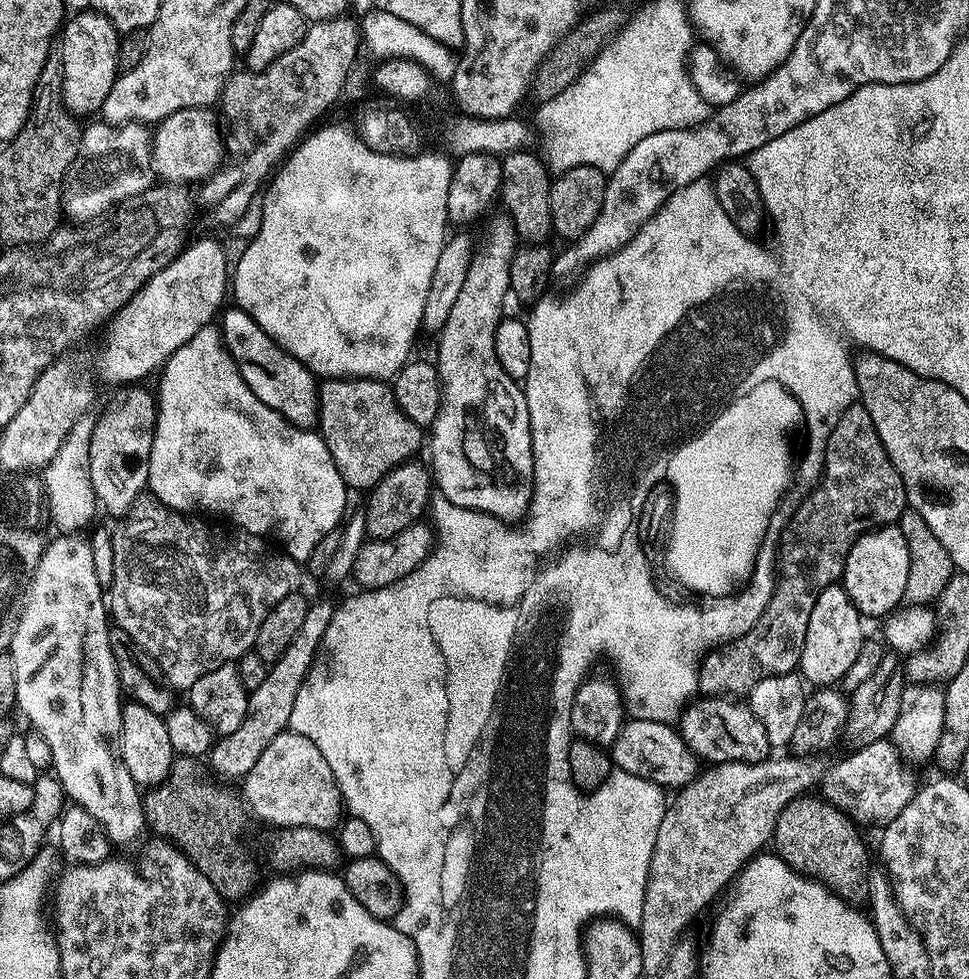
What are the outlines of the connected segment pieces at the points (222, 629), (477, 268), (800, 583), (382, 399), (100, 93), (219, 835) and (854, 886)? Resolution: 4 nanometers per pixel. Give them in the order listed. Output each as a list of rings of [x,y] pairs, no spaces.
[[[141,498],[133,504],[128,515],[123,517],[121,524],[124,525],[112,532],[114,578],[110,585],[111,619],[114,621],[115,627],[128,629],[128,633],[136,639],[136,643],[144,645],[145,650],[158,662],[158,666],[162,666],[162,674],[169,684],[177,690],[192,688],[194,682],[198,682],[198,678],[202,678],[202,674],[210,674],[210,670],[218,670],[218,666],[239,661],[240,657],[253,651],[258,638],[258,626],[262,626],[262,618],[266,618],[266,614],[278,602],[282,602],[282,598],[297,591],[299,584],[296,583],[300,580],[301,565],[297,561],[291,560],[289,556],[285,556],[283,551],[277,550],[275,547],[268,548],[269,541],[267,539],[255,536],[245,530],[233,530],[228,526],[219,528],[218,525],[207,524],[204,520],[207,519],[197,518],[192,514],[184,515],[174,512],[172,509],[164,507],[155,498]]]
[[[504,232],[494,233],[485,248],[481,252],[479,249],[473,257],[466,282],[462,282],[462,290],[438,332],[440,345],[436,348],[434,363],[440,373],[441,399],[439,414],[430,426],[430,471],[439,495],[454,506],[484,512],[503,522],[520,522],[527,517],[528,508],[532,505],[534,458],[530,414],[523,387],[510,379],[506,370],[502,370],[498,354],[494,354],[494,334],[502,319],[500,311],[504,308],[504,299],[510,296],[508,283],[514,243],[513,237],[509,236]]]
[[[863,406],[847,408],[842,418],[838,418],[824,447],[824,470],[818,483],[801,500],[782,530],[778,545],[778,571],[774,576],[772,597],[770,602],[766,602],[766,610],[762,610],[762,618],[758,618],[749,632],[727,644],[712,648],[705,655],[708,657],[699,661],[699,691],[710,696],[740,694],[736,692],[747,694],[754,686],[758,686],[762,678],[797,671],[814,602],[818,602],[818,594],[822,594],[822,590],[843,577],[850,546],[854,546],[856,539],[871,529],[895,525],[905,510],[906,497],[902,478],[898,478],[898,470],[894,470],[890,462],[878,438],[878,430],[874,430],[874,422],[870,422],[870,414],[866,414]]]
[[[328,378],[318,388],[318,431],[330,450],[330,458],[334,458],[334,466],[338,466],[338,474],[342,474],[349,489],[365,488],[371,490],[376,483],[390,470],[413,459],[417,455],[420,443],[425,443],[426,436],[421,425],[410,422],[396,401],[391,387],[382,380],[367,378]]]
[[[95,10],[87,11],[78,13],[73,20],[71,17],[63,25],[58,40],[64,104],[77,118],[85,118],[91,112],[99,113],[103,109],[106,94],[110,94],[118,75],[116,63],[121,37],[104,15]]]
[[[188,758],[173,761],[166,779],[145,791],[142,798],[144,819],[151,831],[153,828],[158,835],[170,840],[170,844],[209,879],[211,886],[226,902],[241,901],[255,885],[253,878],[248,875],[248,866],[240,846],[245,805],[237,795],[235,797],[218,790],[215,783],[204,782],[193,764]]]
[[[805,794],[789,801],[778,814],[776,829],[772,831],[771,843],[776,844],[775,855],[780,856],[795,872],[805,872],[811,879],[819,880],[824,887],[838,896],[852,898],[856,891],[866,884],[866,867],[868,854],[864,850],[864,842],[860,838],[857,825],[852,817],[846,815],[840,808],[835,808],[829,800],[820,794]]]

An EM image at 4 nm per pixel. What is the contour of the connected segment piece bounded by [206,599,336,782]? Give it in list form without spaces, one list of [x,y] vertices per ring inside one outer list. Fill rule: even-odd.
[[[315,600],[309,603],[306,619],[301,628],[290,638],[290,646],[282,650],[282,654],[268,666],[268,673],[258,690],[249,692],[246,718],[242,718],[242,726],[234,730],[234,734],[219,737],[208,752],[206,763],[212,767],[215,779],[243,781],[250,770],[254,770],[254,762],[262,758],[262,750],[282,734],[290,722],[290,713],[294,711],[294,698],[298,698],[298,690],[314,662],[322,638],[326,634],[326,626],[330,626],[330,618],[334,618],[336,604],[328,600]]]

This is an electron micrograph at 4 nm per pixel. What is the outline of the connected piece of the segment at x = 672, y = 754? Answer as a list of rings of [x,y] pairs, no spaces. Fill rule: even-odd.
[[[629,719],[622,726],[616,741],[610,745],[610,755],[619,771],[634,774],[665,790],[682,789],[698,775],[696,753],[671,723],[662,720]]]

